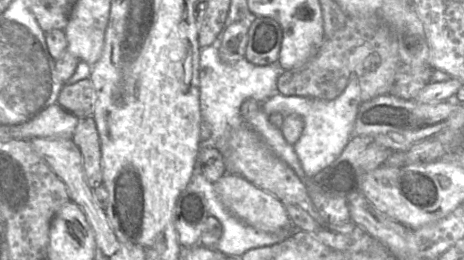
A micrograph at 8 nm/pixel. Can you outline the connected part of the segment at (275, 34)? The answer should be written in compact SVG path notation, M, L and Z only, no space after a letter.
M255 17L248 30L245 58L257 66L276 65L283 40L279 23L270 17Z

